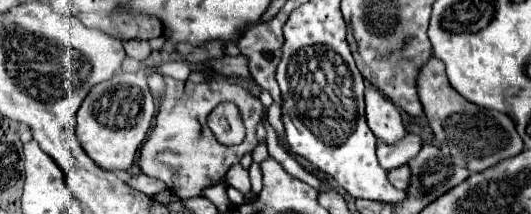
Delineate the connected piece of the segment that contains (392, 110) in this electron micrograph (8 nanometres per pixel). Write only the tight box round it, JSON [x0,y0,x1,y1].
[366,89,406,145]

